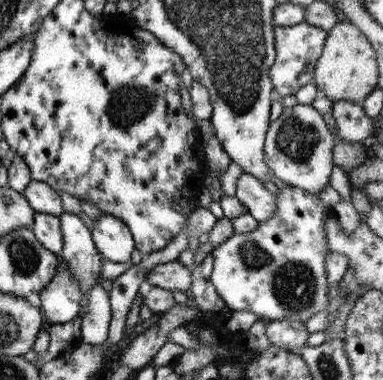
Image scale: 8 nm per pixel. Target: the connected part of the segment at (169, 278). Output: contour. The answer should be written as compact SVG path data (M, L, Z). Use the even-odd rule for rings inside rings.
M178 259L156 265L145 278L146 287L160 287L169 291L189 291L193 283L191 270Z

